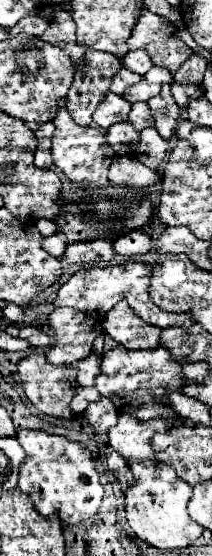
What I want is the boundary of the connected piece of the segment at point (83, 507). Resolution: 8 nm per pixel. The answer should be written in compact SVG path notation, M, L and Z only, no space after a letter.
M19 430L17 440L25 450L25 462L19 470L19 488L29 494L39 514L49 516L57 512L63 522L79 524L97 512L103 498L103 486L93 468L91 452L81 442L43 430Z

